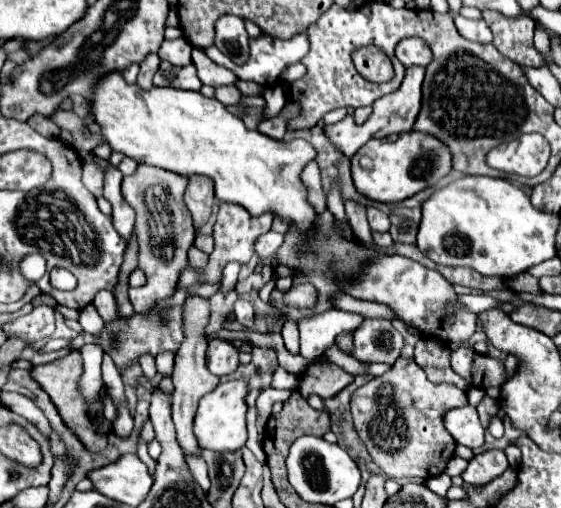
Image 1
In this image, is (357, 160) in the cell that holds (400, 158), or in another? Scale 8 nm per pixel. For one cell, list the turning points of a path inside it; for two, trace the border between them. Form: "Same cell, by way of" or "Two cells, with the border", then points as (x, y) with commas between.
Same cell, by way of (360, 154)

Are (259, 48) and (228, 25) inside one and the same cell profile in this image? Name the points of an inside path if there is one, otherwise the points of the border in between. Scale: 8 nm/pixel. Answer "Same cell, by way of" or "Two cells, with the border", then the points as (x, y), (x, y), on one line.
Two cells, with the border (213, 44), (216, 45), (222, 54), (228, 55), (237, 64), (244, 64), (247, 63), (249, 57), (249, 38)

